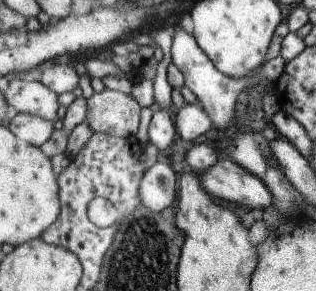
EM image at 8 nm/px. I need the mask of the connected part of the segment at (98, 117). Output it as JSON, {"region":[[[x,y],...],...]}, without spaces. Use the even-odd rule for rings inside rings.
{"region":[[[104,89],[88,99],[85,122],[94,133],[134,138],[140,129],[140,103],[122,91]]]}

